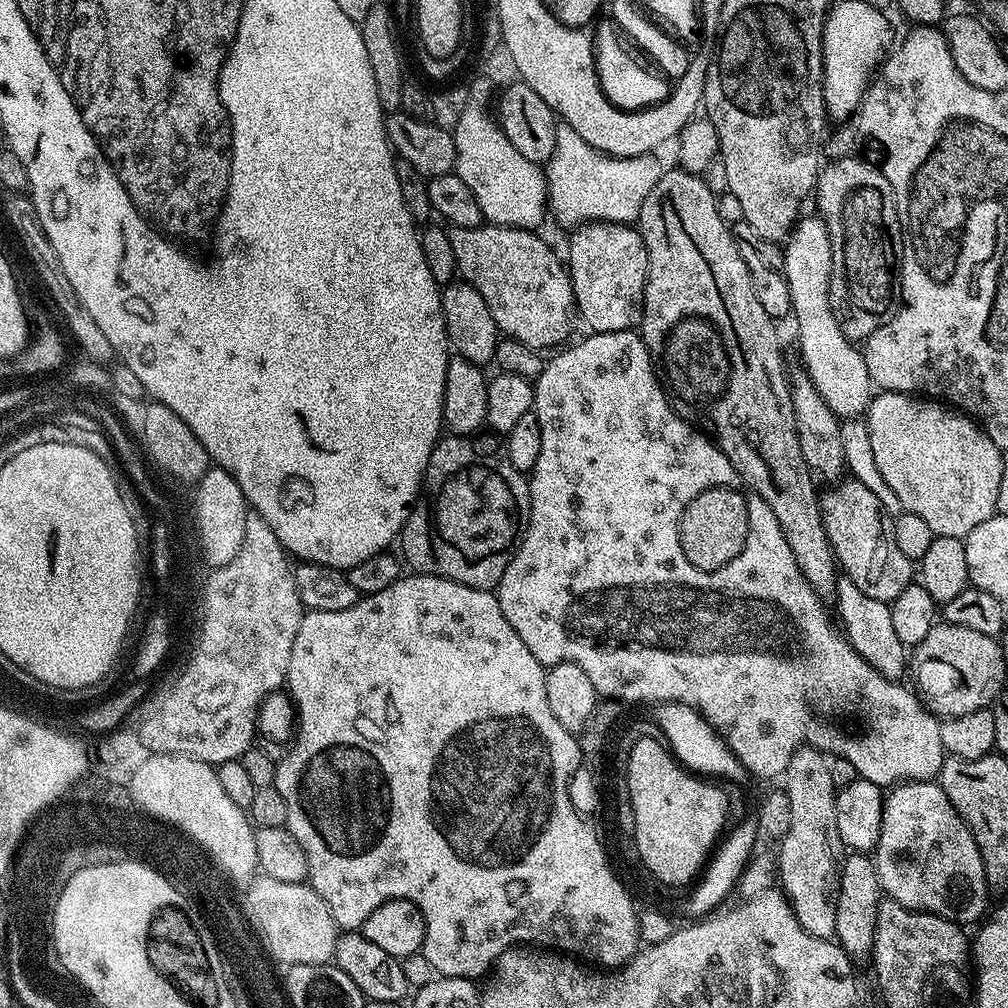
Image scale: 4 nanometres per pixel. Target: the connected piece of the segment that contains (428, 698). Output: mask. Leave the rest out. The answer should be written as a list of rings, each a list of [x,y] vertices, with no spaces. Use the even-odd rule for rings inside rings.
[[[404,574],[399,580],[386,586],[386,590],[378,590],[378,594],[360,596],[356,604],[346,606],[346,610],[305,611],[302,622],[298,626],[298,634],[294,634],[294,650],[290,650],[286,688],[296,706],[298,723],[290,747],[283,756],[279,757],[274,787],[278,790],[278,794],[282,794],[282,802],[286,802],[287,830],[294,836],[298,846],[302,846],[302,850],[306,854],[307,883],[311,884],[312,889],[319,894],[322,902],[326,902],[337,929],[363,929],[366,918],[370,918],[370,914],[374,910],[378,910],[378,906],[391,900],[409,900],[414,902],[414,906],[418,906],[424,919],[424,947],[422,951],[428,957],[433,973],[440,976],[457,976],[470,981],[475,981],[476,976],[483,977],[496,963],[496,959],[513,946],[543,946],[545,949],[555,950],[557,953],[567,954],[572,958],[579,958],[589,965],[599,966],[604,970],[615,970],[627,964],[636,955],[642,944],[638,908],[632,905],[632,896],[624,889],[623,882],[612,873],[612,868],[608,865],[607,858],[604,857],[604,848],[600,845],[600,836],[596,833],[595,826],[590,821],[584,820],[583,814],[572,806],[572,796],[568,793],[568,779],[571,778],[576,763],[581,763],[582,760],[577,737],[568,732],[562,726],[562,722],[558,722],[558,718],[554,718],[554,714],[550,714],[550,702],[546,702],[545,665],[540,664],[538,658],[534,658],[534,654],[530,654],[530,650],[526,650],[526,646],[522,642],[522,638],[518,638],[514,626],[510,626],[510,622],[506,622],[500,609],[500,603],[496,601],[495,595],[491,591],[471,588],[465,584],[455,584],[453,580],[444,580],[440,576]]]

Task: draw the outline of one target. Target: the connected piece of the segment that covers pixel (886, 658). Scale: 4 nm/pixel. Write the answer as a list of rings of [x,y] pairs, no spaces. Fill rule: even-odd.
[[[847,578],[837,579],[835,604],[840,611],[839,623],[842,625],[843,635],[847,636],[856,652],[862,654],[862,658],[870,662],[870,666],[874,666],[874,670],[878,670],[878,674],[882,674],[887,680],[900,680],[904,668],[906,672],[906,645],[898,642],[894,622],[890,619],[891,607],[878,602],[878,598],[870,598],[870,594],[862,594],[862,590],[858,590],[858,586],[854,586],[854,582]]]

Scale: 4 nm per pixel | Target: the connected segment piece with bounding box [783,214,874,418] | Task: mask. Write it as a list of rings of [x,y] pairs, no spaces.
[[[819,215],[806,216],[793,227],[783,249],[784,273],[792,299],[791,315],[796,316],[800,356],[804,359],[802,368],[837,418],[856,418],[867,413],[874,385],[866,370],[863,351],[844,337],[832,313],[828,298],[831,244],[827,228]]]

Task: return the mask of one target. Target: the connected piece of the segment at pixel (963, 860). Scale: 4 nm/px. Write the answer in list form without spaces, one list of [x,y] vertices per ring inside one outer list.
[[[930,780],[901,782],[884,796],[882,826],[874,849],[874,861],[881,893],[910,910],[928,912],[931,916],[941,916],[955,924],[969,926],[972,923],[975,925],[989,907],[990,889],[978,842],[974,842],[974,834],[968,829],[958,810],[954,810],[950,798],[946,798],[939,783]]]

